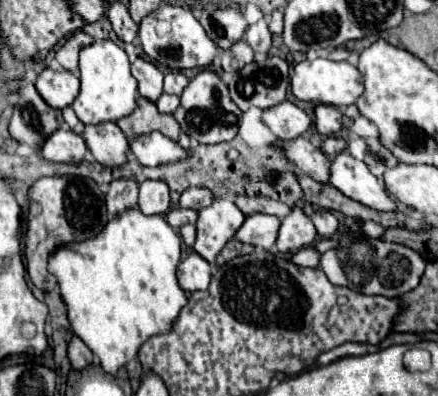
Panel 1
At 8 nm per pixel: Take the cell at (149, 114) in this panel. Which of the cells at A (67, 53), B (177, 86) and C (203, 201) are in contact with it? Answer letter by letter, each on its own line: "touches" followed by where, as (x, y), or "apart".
A: apart
B: apart
C: apart

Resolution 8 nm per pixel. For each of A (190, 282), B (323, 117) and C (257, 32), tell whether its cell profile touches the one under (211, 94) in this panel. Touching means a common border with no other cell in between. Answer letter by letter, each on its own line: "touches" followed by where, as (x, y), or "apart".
A: apart
B: apart
C: apart

